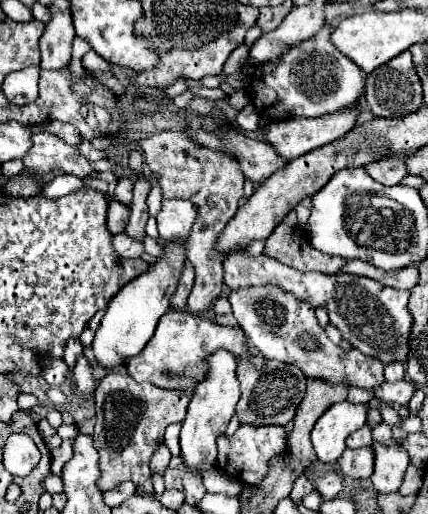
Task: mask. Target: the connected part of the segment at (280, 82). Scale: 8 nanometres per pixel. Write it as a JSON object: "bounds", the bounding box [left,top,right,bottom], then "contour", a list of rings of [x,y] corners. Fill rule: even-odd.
{"bounds":[250,27,364,119],"contour":[[[322,27],[318,35],[304,41],[302,45],[292,47],[284,59],[276,63],[264,63],[262,71],[256,71],[250,79],[250,97],[256,111],[268,119],[290,119],[290,117],[320,117],[334,113],[344,107],[352,107],[364,95],[364,73],[330,43],[330,29]]]}

